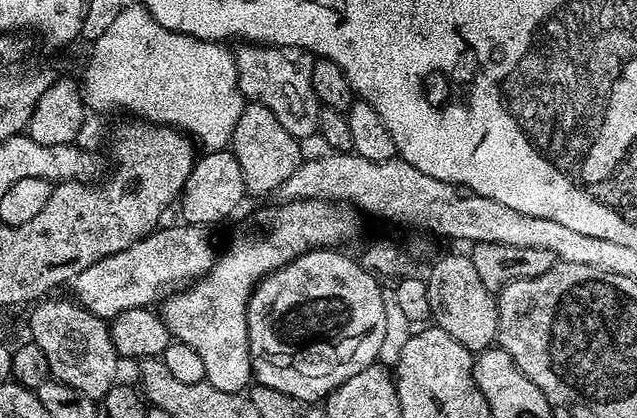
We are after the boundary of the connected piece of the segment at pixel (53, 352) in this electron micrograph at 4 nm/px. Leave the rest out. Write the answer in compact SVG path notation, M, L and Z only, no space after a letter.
M46 297L30 309L34 310L29 314L28 337L35 344L39 344L39 348L43 348L43 352L47 356L50 375L56 381L71 384L71 388L83 392L83 396L91 396L95 400L100 400L118 381L117 362L119 363L119 355L115 344L111 340L109 322L95 316L87 307L76 300L70 300L68 297L66 297L67 299L57 297Z

